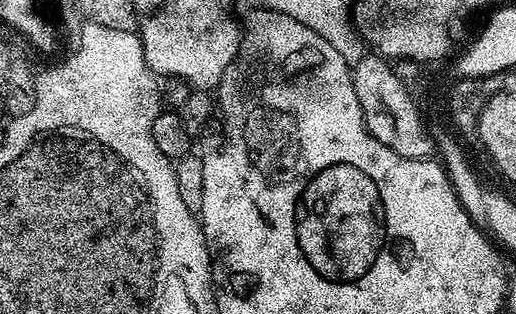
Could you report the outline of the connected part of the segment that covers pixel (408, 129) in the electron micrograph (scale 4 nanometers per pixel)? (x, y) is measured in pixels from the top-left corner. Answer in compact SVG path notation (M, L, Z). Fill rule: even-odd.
M366 53L352 67L353 87L355 96L359 96L359 108L363 112L365 127L387 148L391 148L393 154L398 154L404 158L424 158L430 144L425 141L425 135L421 134L421 127L418 126L417 118L413 116L413 108L405 93L408 91L406 83L392 72L394 69L390 63L382 57Z

